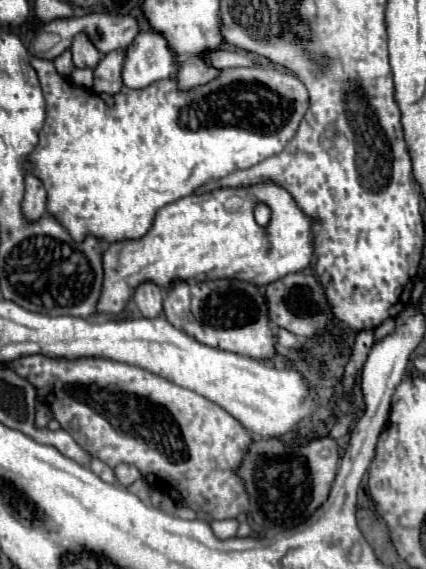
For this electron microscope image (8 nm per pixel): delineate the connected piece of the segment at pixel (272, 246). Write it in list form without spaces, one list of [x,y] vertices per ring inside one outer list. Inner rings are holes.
[[[272,182],[250,186],[250,188],[222,188],[202,196],[192,194],[164,206],[154,218],[152,228],[146,236],[138,240],[120,240],[108,246],[108,250],[102,256],[104,284],[102,284],[102,294],[98,298],[96,312],[100,316],[122,314],[132,302],[134,288],[138,288],[144,282],[154,282],[166,292],[174,288],[174,282],[198,284],[198,282],[216,280],[216,278],[246,280],[246,282],[258,284],[258,288],[264,288],[286,274],[304,270],[314,260],[312,242],[314,242],[312,220],[306,214],[302,214],[302,210],[298,208],[298,204],[294,202],[288,190]],[[260,202],[272,208],[272,220],[268,228],[260,228],[254,220],[254,206]]]

